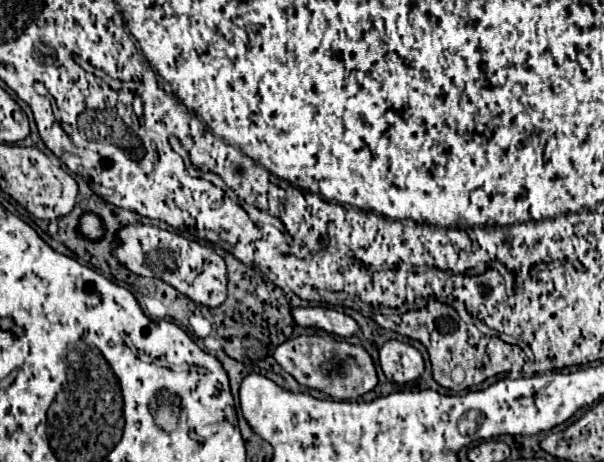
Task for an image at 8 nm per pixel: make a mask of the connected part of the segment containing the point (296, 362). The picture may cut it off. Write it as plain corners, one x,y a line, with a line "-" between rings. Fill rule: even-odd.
298,336
280,344
274,352
274,360
292,374
302,386
320,390
334,400
354,400
366,392
370,392
378,384
376,368
372,358
362,346
348,344
344,340
336,340
330,336

